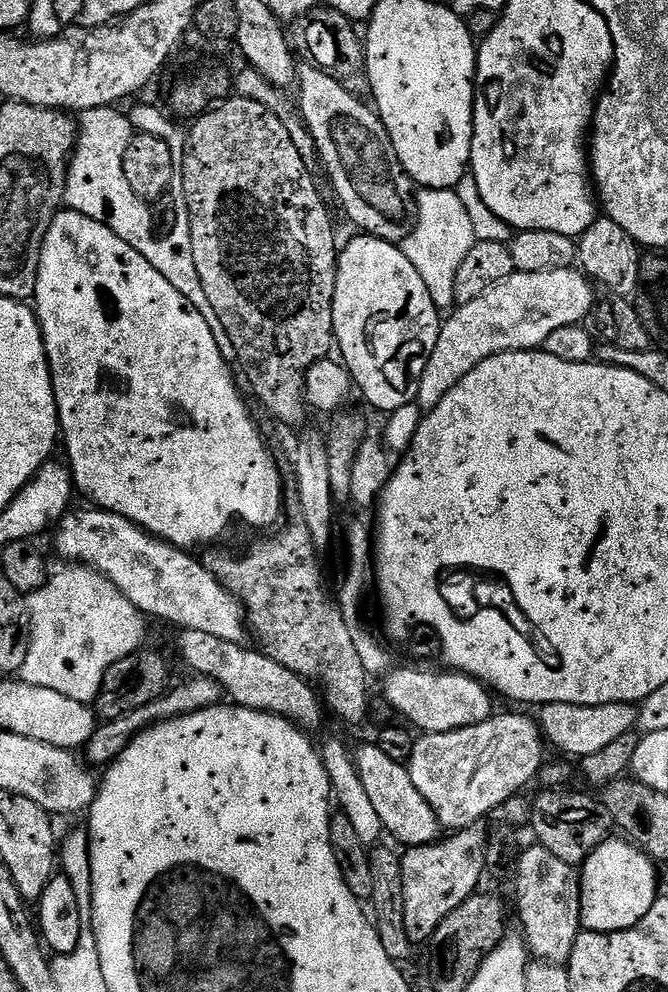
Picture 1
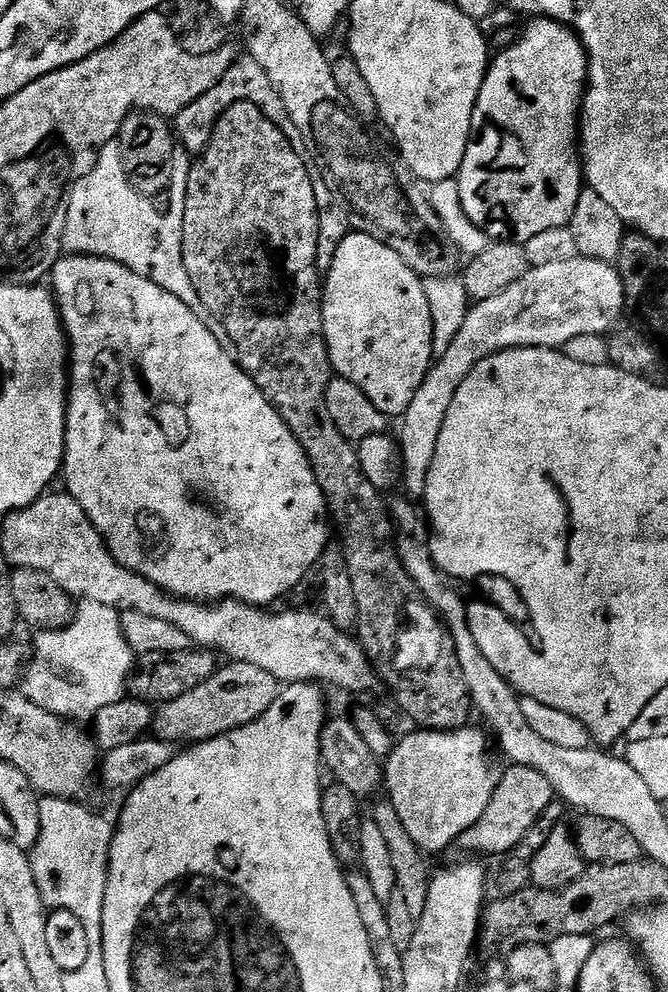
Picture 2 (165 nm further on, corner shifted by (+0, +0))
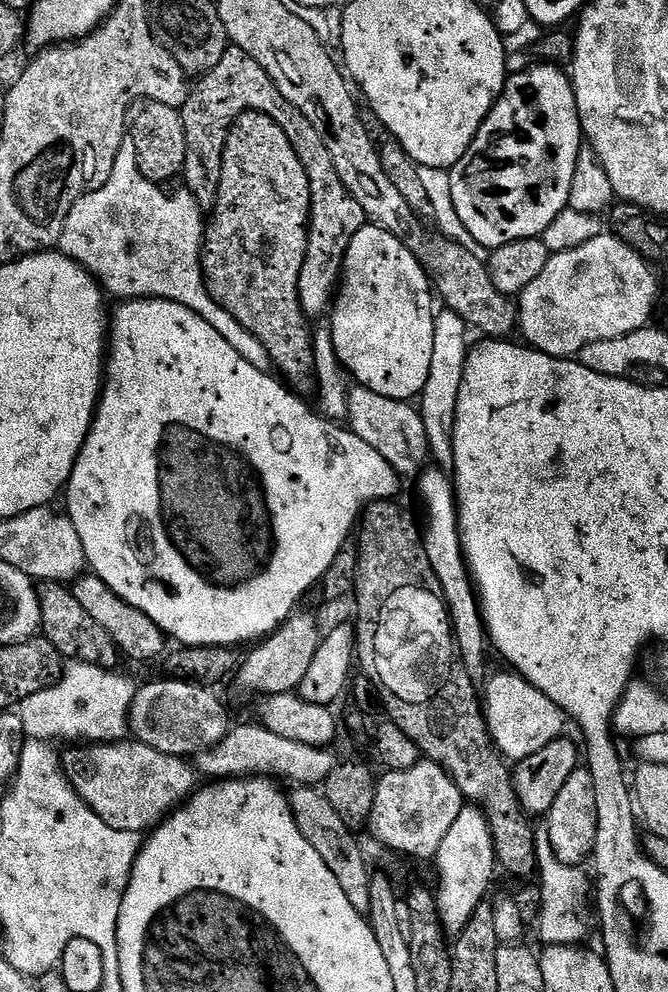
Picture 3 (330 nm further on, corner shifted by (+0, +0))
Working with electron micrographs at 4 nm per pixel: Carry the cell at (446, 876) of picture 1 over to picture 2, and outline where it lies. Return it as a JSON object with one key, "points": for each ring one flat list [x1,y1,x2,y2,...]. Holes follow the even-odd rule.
{"points":[[521,764,508,766,504,773,499,773,496,789,486,806,486,814,482,814,482,818,478,818,478,822,470,826,470,830,460,835,459,847,464,847,468,854,481,852,481,857,484,858,513,851,535,826,553,799,554,793,550,782,546,780,546,774,540,774,538,770]]}

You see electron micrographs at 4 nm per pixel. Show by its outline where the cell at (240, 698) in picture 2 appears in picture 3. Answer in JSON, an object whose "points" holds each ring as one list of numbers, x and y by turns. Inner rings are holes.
{"points":[[303,610,297,611,271,636,259,641,251,649,253,652,249,654,248,661,239,665,238,677,240,676,241,686,260,696,296,692,301,687,302,678,306,678,306,670,310,670,310,662,314,662,314,654,318,654,321,639,322,632,321,629,316,629,315,618]]}

